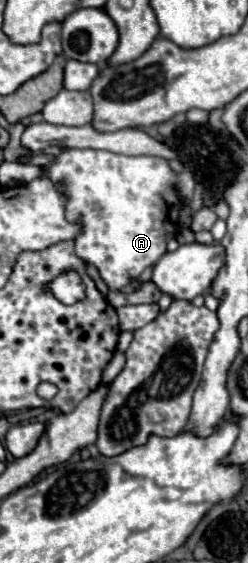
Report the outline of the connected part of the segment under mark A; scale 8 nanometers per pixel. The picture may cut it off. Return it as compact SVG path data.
M66 148L48 166L46 176L60 194L66 196L66 220L82 226L82 232L74 238L76 256L86 264L98 268L100 278L110 290L124 288L132 278L138 278L146 268L154 266L160 256L166 254L168 240L176 238L178 218L182 210L178 174L170 168L168 160L158 156L126 156L108 150L74 150Z

